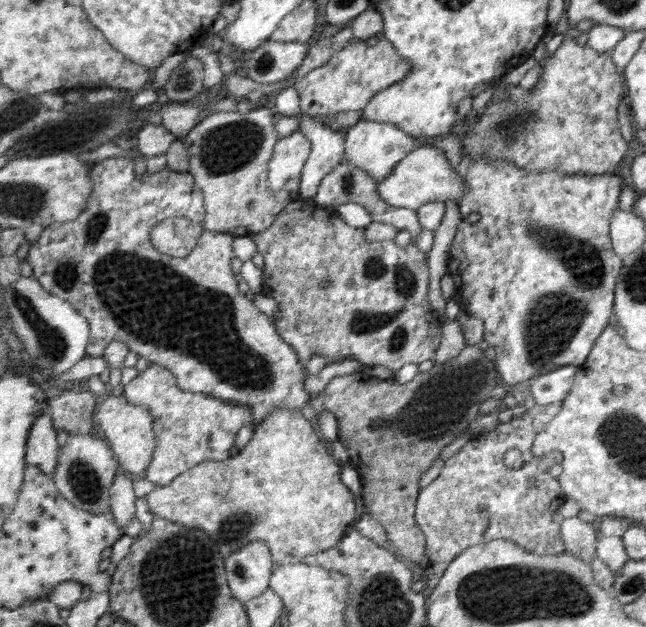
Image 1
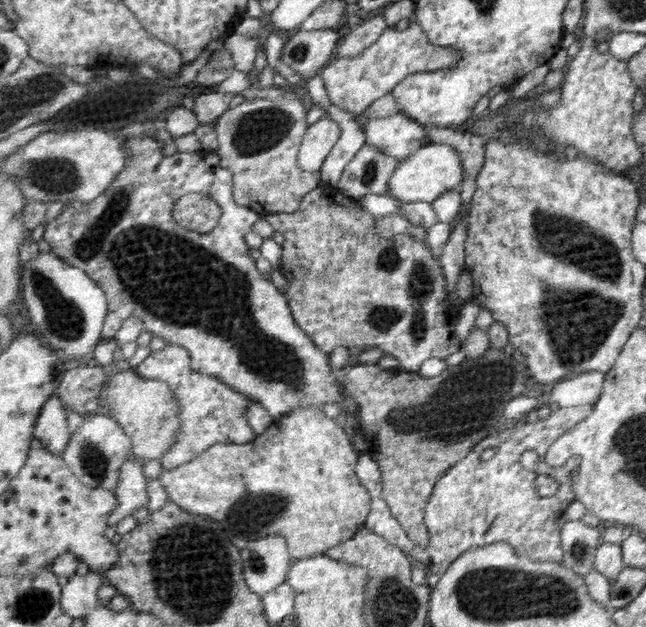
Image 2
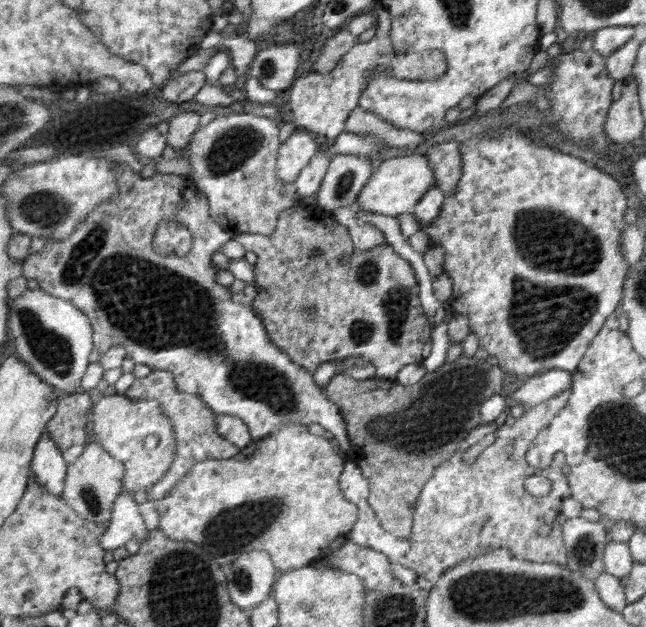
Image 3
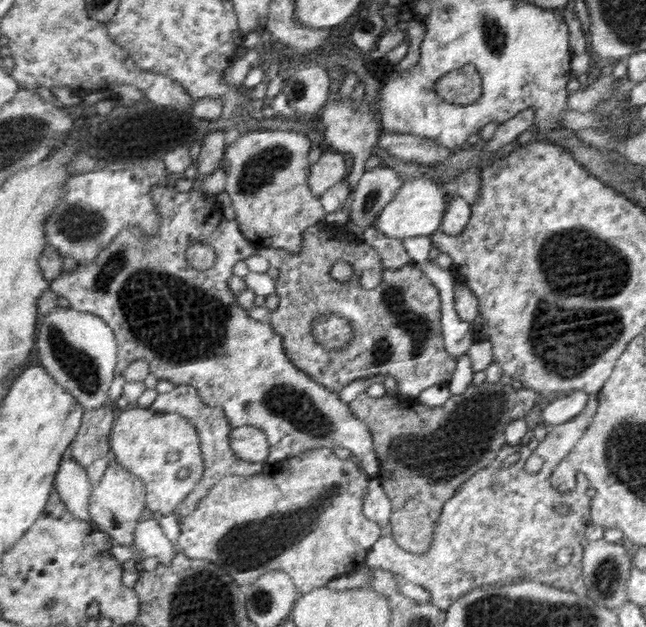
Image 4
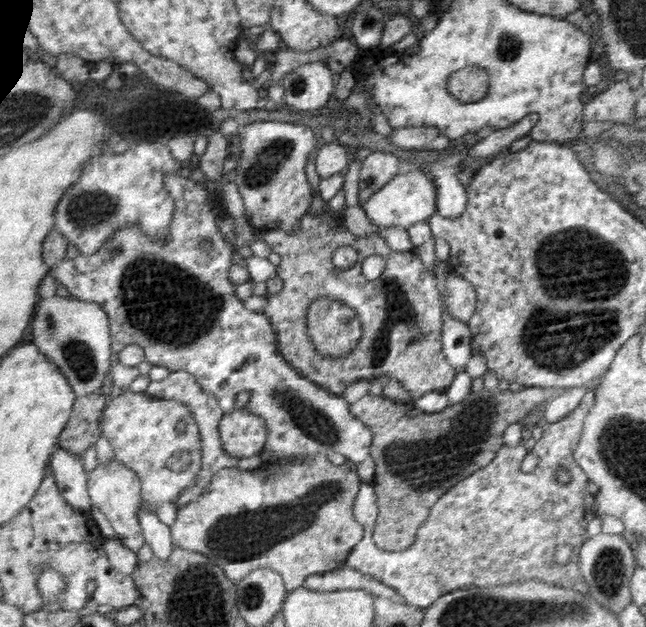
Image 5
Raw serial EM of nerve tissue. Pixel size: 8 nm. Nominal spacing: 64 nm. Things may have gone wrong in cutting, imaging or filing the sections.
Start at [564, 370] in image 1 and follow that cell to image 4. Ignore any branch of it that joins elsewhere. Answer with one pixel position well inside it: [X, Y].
[562, 410]

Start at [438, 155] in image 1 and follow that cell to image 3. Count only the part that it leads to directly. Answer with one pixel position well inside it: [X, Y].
[398, 187]

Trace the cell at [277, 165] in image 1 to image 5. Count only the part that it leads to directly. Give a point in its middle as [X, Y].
[332, 158]

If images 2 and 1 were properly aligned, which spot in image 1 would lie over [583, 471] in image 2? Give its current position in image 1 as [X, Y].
[568, 467]

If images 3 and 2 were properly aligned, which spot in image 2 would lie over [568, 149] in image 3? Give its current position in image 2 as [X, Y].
[584, 151]

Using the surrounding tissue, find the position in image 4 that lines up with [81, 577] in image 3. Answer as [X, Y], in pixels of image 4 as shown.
[100, 589]

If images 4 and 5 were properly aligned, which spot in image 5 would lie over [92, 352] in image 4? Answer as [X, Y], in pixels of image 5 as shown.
[86, 333]

